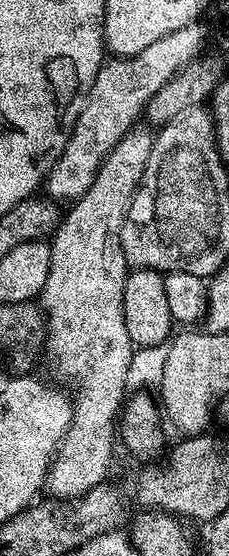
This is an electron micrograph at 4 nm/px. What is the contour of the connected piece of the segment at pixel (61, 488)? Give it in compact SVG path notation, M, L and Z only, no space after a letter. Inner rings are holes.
M134 127L125 133L119 143L107 155L107 159L99 167L99 171L95 175L95 183L91 183L91 187L87 187L84 195L78 201L72 202L68 206L67 212L62 216L55 232L51 237L51 271L47 271L47 281L41 292L39 304L42 313L45 314L45 346L44 352L49 353L49 357L53 360L53 365L57 368L57 373L65 381L73 384L72 397L73 402L73 418L67 427L67 435L61 441L61 446L57 449L57 454L53 456L53 465L49 468L49 476L47 478L47 493L53 499L72 499L82 497L87 491L91 491L91 487L95 487L99 483L103 483L109 476L109 468L113 465L113 441L115 445L115 424L119 419L119 412L123 407L123 400L127 395L127 371L131 367L131 359L135 352L135 346L131 343L131 339L127 335L127 323L123 323L123 287L125 286L125 274L127 266L125 256L123 255L123 247L121 246L121 227L127 220L129 212L129 204L134 193L137 192L143 179L143 171L147 167L147 159L151 159L151 151L153 150L154 134L148 128L140 129Z

